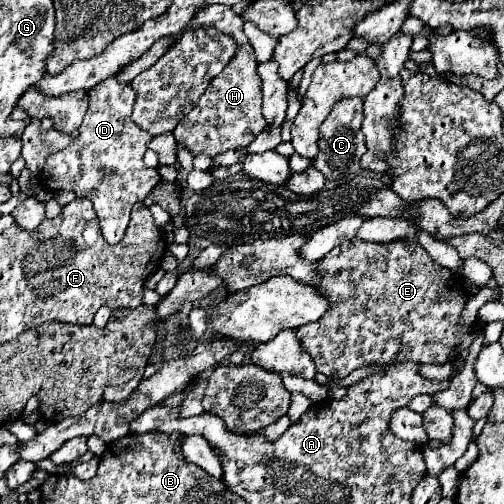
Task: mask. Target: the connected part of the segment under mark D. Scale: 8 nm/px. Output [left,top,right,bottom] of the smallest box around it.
[40,77,162,245]

